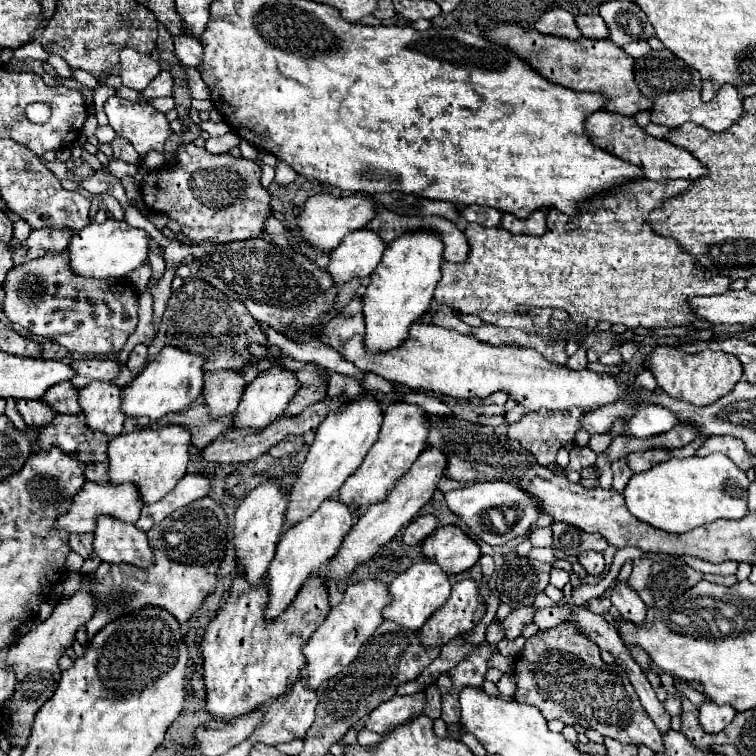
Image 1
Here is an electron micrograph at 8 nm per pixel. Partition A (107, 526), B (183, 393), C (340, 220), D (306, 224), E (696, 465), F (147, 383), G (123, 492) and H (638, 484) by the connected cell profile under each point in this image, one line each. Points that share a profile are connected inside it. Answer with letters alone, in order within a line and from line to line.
A
B F
C D
E H
G

